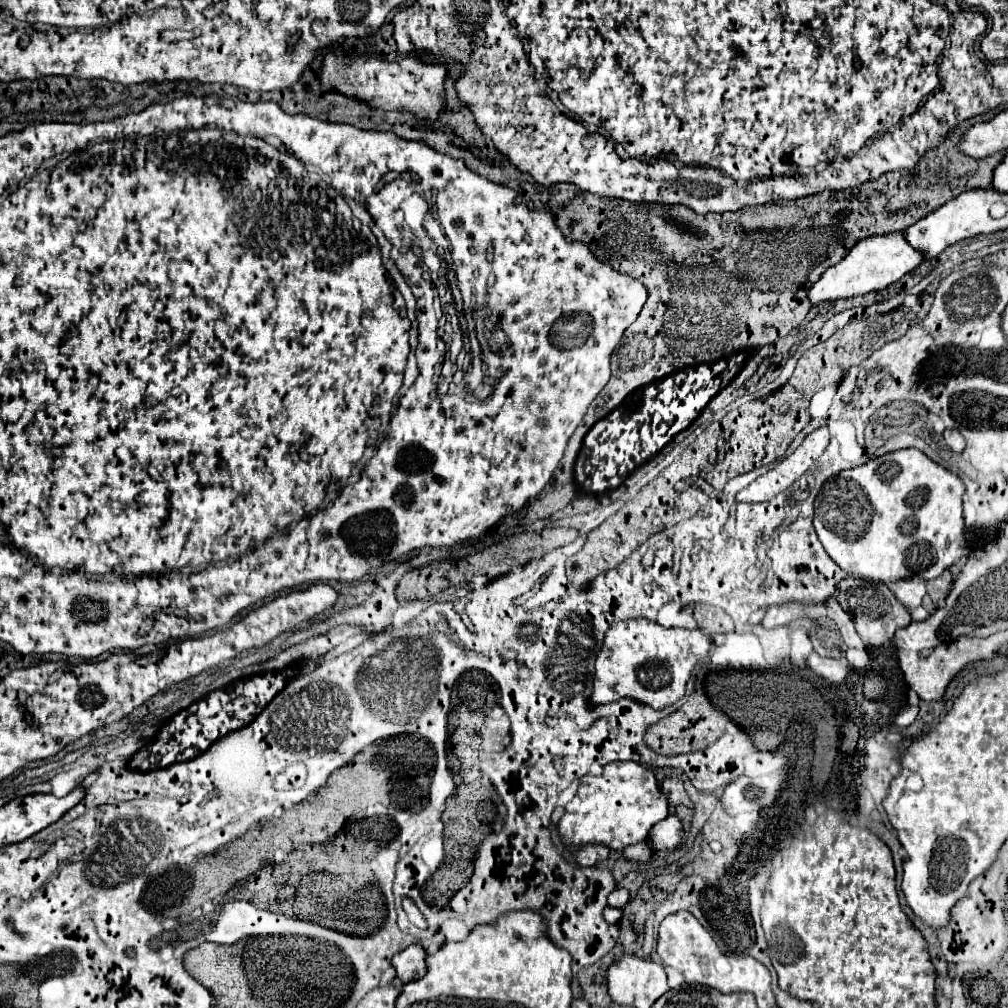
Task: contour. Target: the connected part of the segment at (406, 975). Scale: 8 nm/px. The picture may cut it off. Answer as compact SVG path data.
M420 943L416 945L410 945L406 947L404 951L400 951L392 963L396 967L396 975L404 981L404 983L410 983L410 981L416 981L416 979L422 979L426 975L426 951Z

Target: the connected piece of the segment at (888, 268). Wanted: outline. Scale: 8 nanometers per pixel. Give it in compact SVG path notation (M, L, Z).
M892 231L890 235L868 237L868 239L862 239L860 243L856 243L852 247L852 251L840 263L830 267L820 277L820 281L810 287L808 297L810 297L812 305L818 305L820 301L834 301L834 299L842 299L842 297L856 297L856 295L864 295L870 291L880 291L880 289L886 289L888 285L896 283L900 277L904 277L912 269L916 269L922 261L924 261L922 251L910 247L910 243L906 243L906 237L902 235L902 231Z

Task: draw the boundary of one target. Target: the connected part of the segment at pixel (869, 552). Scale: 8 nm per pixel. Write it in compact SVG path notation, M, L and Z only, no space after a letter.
M892 451L830 477L816 497L814 529L832 561L852 577L882 583L914 575L922 579L934 579L966 553L962 517L964 491L966 487L958 475L940 467L922 451Z

